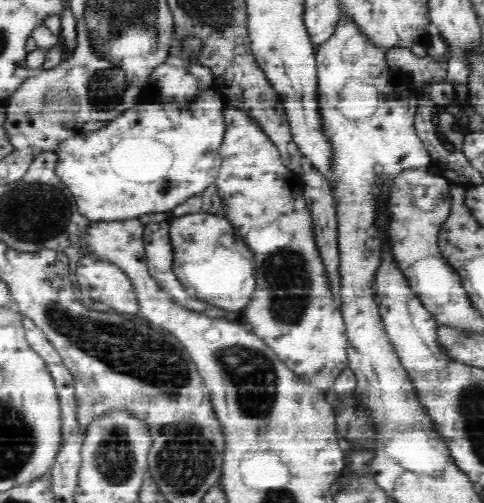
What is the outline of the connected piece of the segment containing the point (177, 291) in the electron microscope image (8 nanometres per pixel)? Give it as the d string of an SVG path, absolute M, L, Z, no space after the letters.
M165 221L165 223L153 223L153 225L149 224L145 226L143 239L145 242L146 264L149 275L157 282L157 287L161 291L165 291L168 297L171 298L171 301L177 305L189 311L197 312L211 319L211 321L213 319L227 319L231 313L225 311L225 307L217 307L214 303L205 299L191 297L185 285L179 281L178 276L174 272L174 247L172 246L169 225L169 221Z

